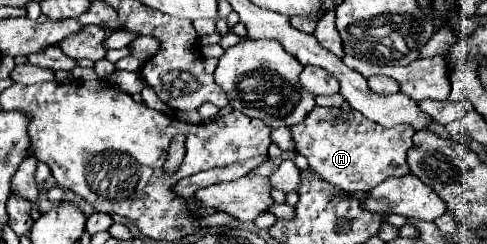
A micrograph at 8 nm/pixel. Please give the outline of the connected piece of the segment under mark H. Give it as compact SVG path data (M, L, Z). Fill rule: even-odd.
M315 106L315 110L311 110L307 114L307 118L303 122L299 122L297 126L291 128L293 132L293 140L297 146L297 152L303 154L311 168L329 184L333 184L335 188L343 190L343 192L369 192L371 188L375 188L377 184L381 184L387 178L401 178L409 172L407 168L407 150L413 146L413 134L415 130L411 126L395 126L385 130L383 126L377 126L375 122L369 122L361 112L351 110L349 114L343 112L341 108L319 108Z

